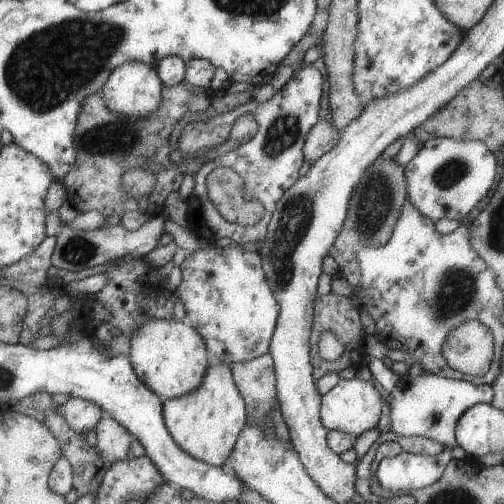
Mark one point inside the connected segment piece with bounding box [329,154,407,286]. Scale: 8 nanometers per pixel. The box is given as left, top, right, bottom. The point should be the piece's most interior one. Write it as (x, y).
(374, 207)

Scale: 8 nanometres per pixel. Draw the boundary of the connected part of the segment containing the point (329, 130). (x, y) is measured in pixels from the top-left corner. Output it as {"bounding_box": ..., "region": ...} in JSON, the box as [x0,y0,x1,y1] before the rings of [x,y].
{"bounding_box":[302,119,341,165],"region":[[[319,119],[306,134],[306,139],[302,146],[304,162],[312,165],[322,154],[325,154],[337,145],[339,137],[341,137],[341,132],[331,122]]]}

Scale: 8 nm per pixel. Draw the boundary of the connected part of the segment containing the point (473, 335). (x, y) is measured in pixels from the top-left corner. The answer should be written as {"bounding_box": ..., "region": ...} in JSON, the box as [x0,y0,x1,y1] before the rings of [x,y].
{"bounding_box":[442,321,493,376],"region":[[[463,321],[447,333],[442,354],[454,371],[483,376],[493,358],[492,332],[477,321]]]}

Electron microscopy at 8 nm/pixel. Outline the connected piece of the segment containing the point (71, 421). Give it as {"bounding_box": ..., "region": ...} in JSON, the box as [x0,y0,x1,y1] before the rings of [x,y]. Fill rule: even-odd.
{"bounding_box":[59,397,104,436],"region":[[[69,397],[59,406],[59,410],[71,430],[77,431],[83,436],[97,425],[98,420],[104,415],[103,410],[95,403],[89,403],[77,397]]]}

